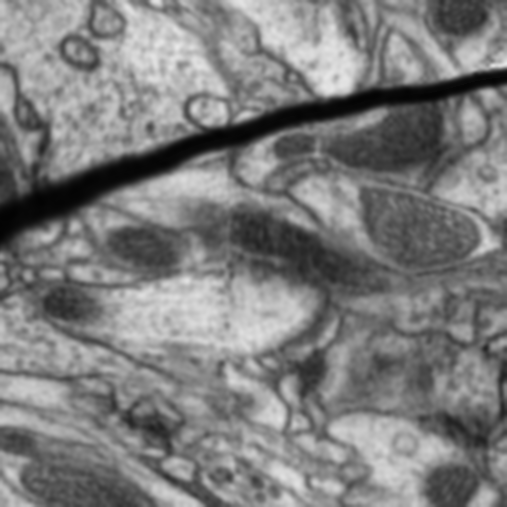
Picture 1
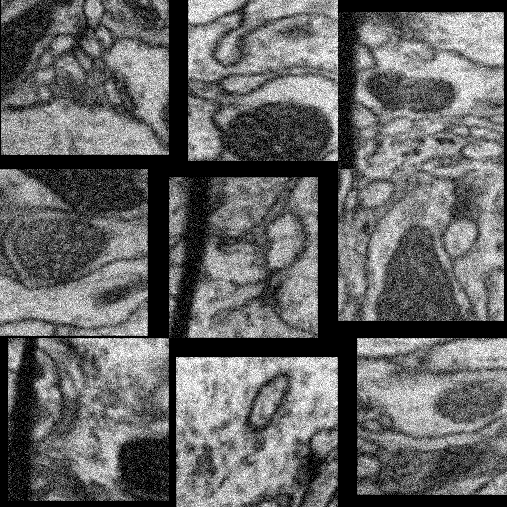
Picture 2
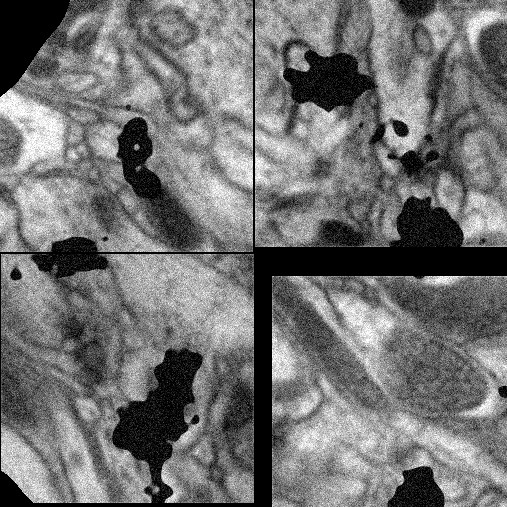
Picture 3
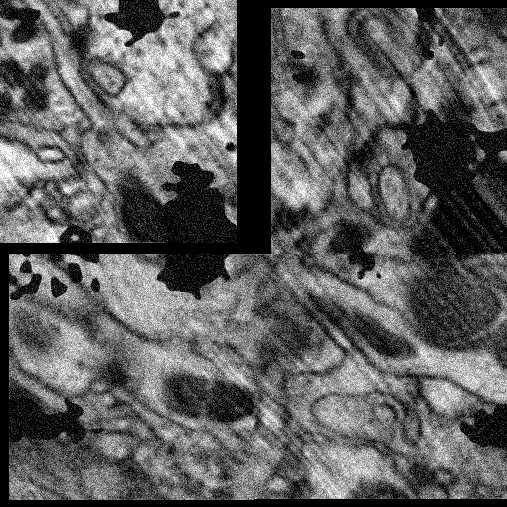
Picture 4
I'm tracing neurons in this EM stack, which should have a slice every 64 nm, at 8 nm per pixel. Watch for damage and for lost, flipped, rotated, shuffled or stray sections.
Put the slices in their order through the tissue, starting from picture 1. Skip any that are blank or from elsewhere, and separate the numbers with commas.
1, 3, 4, 2

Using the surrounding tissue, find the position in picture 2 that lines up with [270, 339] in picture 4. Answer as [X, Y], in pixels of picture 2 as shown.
[42, 480]

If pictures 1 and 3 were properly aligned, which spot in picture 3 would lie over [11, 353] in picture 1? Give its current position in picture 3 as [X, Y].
[42, 224]

